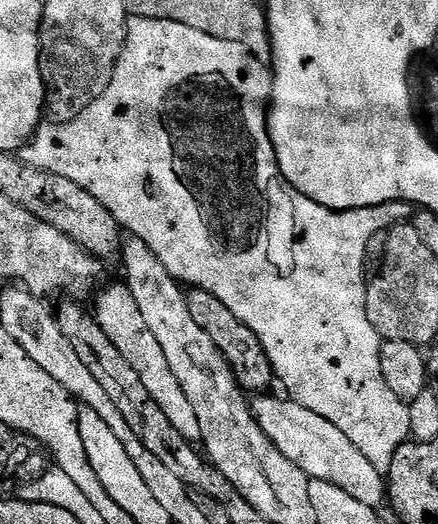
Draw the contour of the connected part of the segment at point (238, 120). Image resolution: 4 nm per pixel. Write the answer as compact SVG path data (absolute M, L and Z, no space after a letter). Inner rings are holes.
M134 16L129 21L126 29L126 45L122 47L122 52L118 56L118 64L114 68L114 73L110 79L110 85L104 90L104 94L100 98L96 98L96 102L92 102L92 106L88 106L88 110L84 110L79 114L76 122L70 122L65 125L66 132L62 132L61 125L46 122L39 125L37 132L31 137L29 143L22 149L19 149L18 158L22 164L29 166L32 169L38 169L41 172L52 172L69 180L74 180L76 186L80 186L88 194L92 194L97 200L102 203L106 209L113 214L118 220L119 225L131 237L143 240L143 242L150 247L152 252L156 254L156 258L160 258L160 262L168 270L168 274L173 276L175 280L181 282L183 285L189 286L191 289L203 288L208 294L216 294L216 298L220 298L220 302L224 302L224 306L228 306L228 310L232 310L232 314L236 314L236 318L240 318L240 322L250 328L250 333L262 344L262 349L265 350L266 356L270 360L270 364L274 368L274 375L282 384L287 388L289 395L299 404L308 410L312 410L312 414L320 414L320 418L328 418L328 422L332 422L332 426L336 426L348 434L348 438L352 442L352 446L356 446L356 450L360 450L360 454L364 454L364 458L368 458L368 462L372 462L372 466L376 466L379 470L389 469L392 458L396 454L396 450L402 444L407 443L411 439L410 435L410 410L407 401L401 400L396 394L392 394L392 390L388 390L388 386L382 377L380 370L380 350L384 343L378 331L372 326L372 322L368 322L366 317L366 290L368 287L367 277L362 277L364 273L364 253L368 242L372 236L386 232L400 224L409 221L412 216L411 205L405 202L395 202L393 204L377 204L375 208L351 208L349 212L335 212L332 208L325 208L322 204L316 204L301 192L295 190L292 185L283 178L281 170L278 168L278 159L274 153L274 143L270 141L270 129L268 127L268 105L272 100L272 72L263 61L259 60L257 56L253 56L248 49L240 46L236 42L228 42L220 38L212 38L208 34L204 34L195 28L184 26L180 22L172 22L171 20L153 20L152 18L144 18L143 16Z

